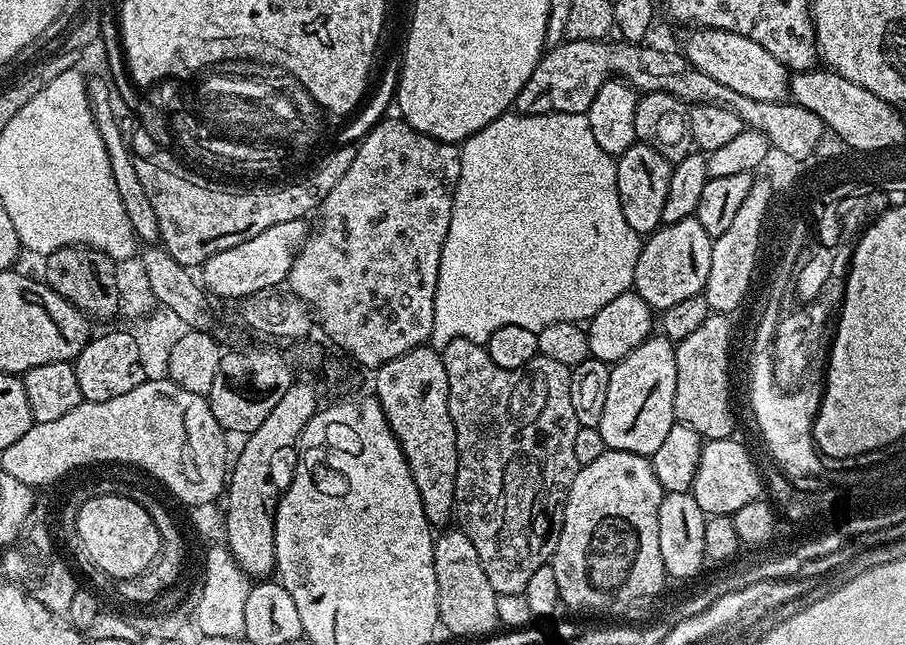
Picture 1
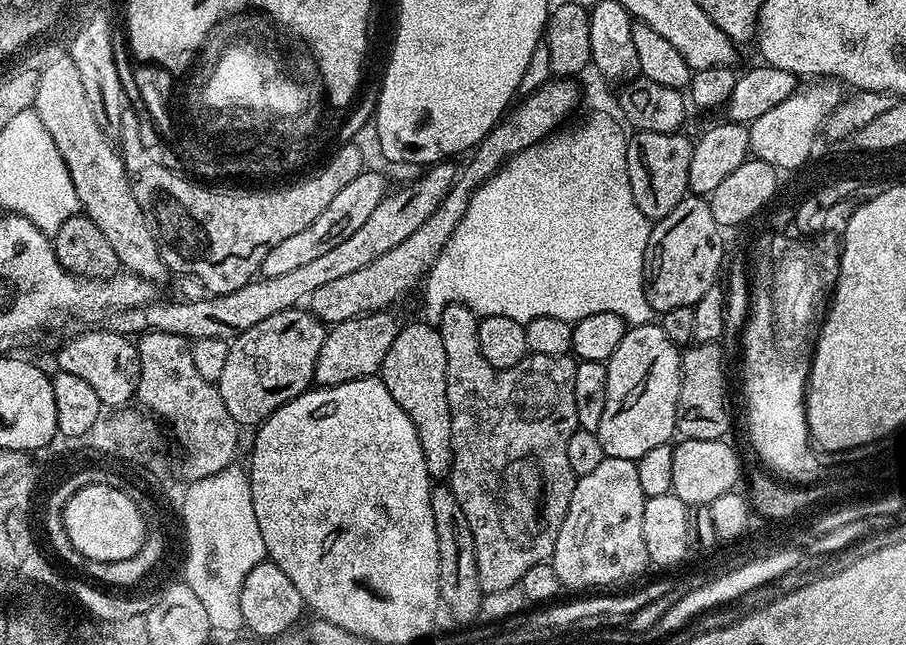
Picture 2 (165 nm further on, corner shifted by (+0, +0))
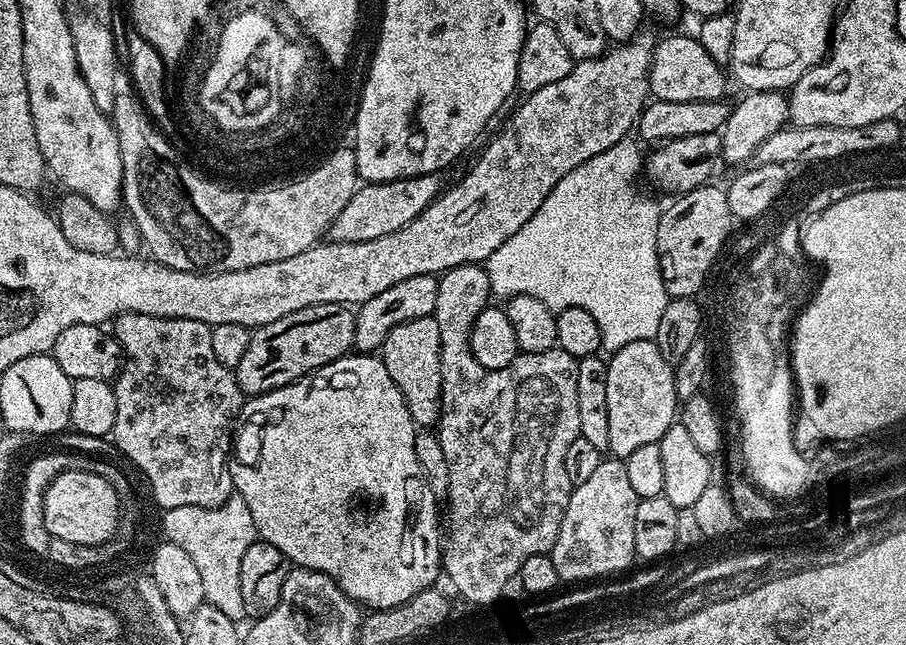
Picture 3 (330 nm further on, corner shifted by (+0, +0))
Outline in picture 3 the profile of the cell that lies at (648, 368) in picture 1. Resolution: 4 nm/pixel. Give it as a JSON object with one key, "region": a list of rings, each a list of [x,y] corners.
{"region":[[[655,340],[630,342],[630,346],[622,346],[622,350],[611,353],[606,363],[606,415],[610,425],[610,442],[608,452],[613,457],[623,458],[634,454],[642,446],[659,444],[660,439],[670,430],[672,424],[678,420],[678,397],[674,378],[674,365],[662,358],[662,350],[658,350]]]}

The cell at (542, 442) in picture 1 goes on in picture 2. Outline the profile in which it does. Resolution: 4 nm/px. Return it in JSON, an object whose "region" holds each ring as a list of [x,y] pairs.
{"region":[[[448,304],[439,309],[438,327],[442,338],[442,347],[446,350],[446,398],[450,402],[450,418],[452,419],[452,471],[450,487],[454,490],[454,498],[458,498],[458,506],[466,513],[466,522],[470,522],[470,534],[474,534],[474,554],[478,566],[478,582],[484,592],[506,590],[506,586],[520,583],[522,574],[530,570],[530,566],[545,563],[554,550],[554,542],[558,538],[558,530],[562,530],[562,522],[566,518],[566,510],[570,506],[570,498],[574,494],[574,486],[578,477],[570,470],[570,462],[566,458],[566,445],[570,443],[570,434],[578,427],[578,410],[574,410],[574,370],[577,361],[571,355],[547,356],[531,354],[524,357],[518,366],[495,368],[482,358],[478,350],[478,326],[480,320],[475,312],[471,312],[465,304]]]}

